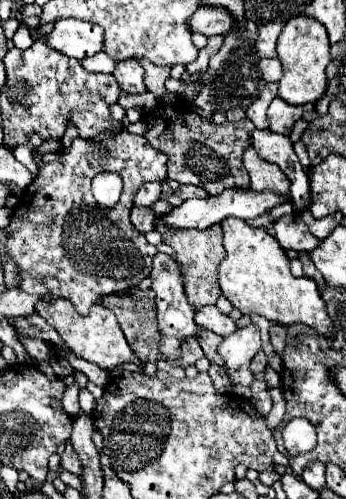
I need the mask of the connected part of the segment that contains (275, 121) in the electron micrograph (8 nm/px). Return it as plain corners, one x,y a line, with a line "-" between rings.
273,98
269,112
267,112
269,130
275,134
289,136
295,122
303,116
305,110
307,110
307,106
287,106
287,102
283,102
281,98

